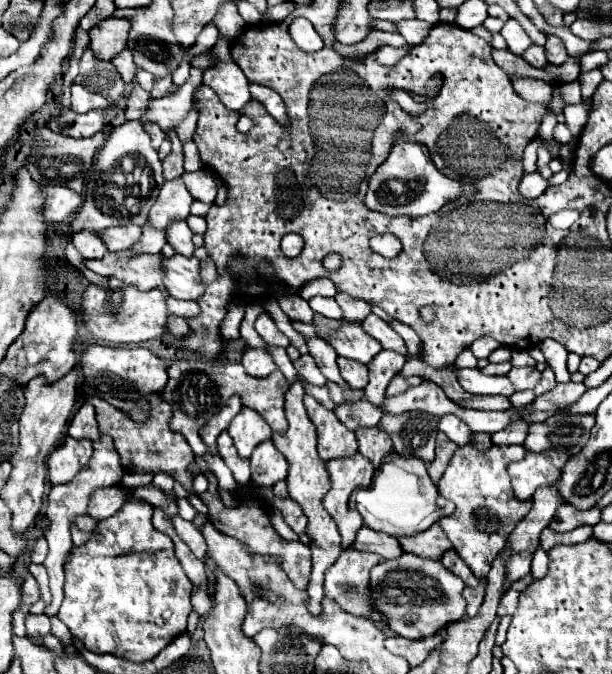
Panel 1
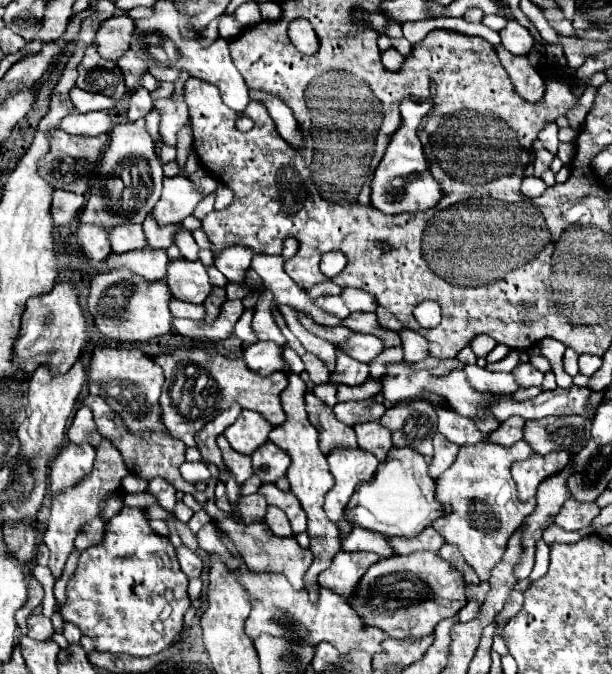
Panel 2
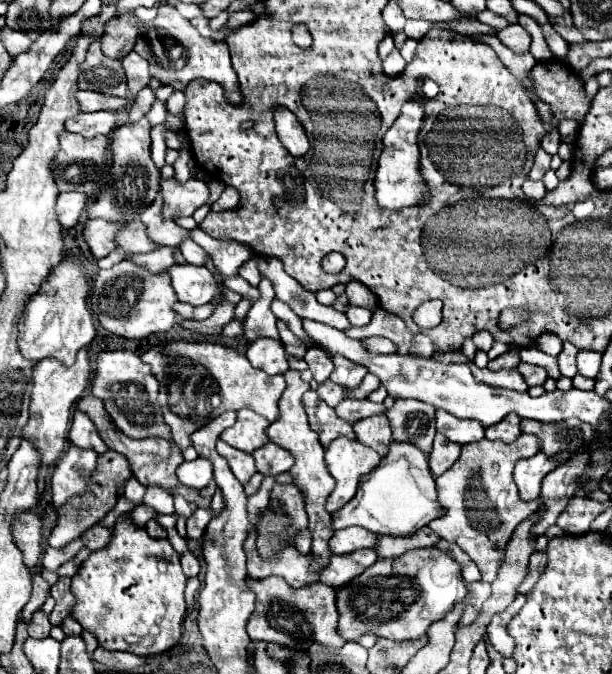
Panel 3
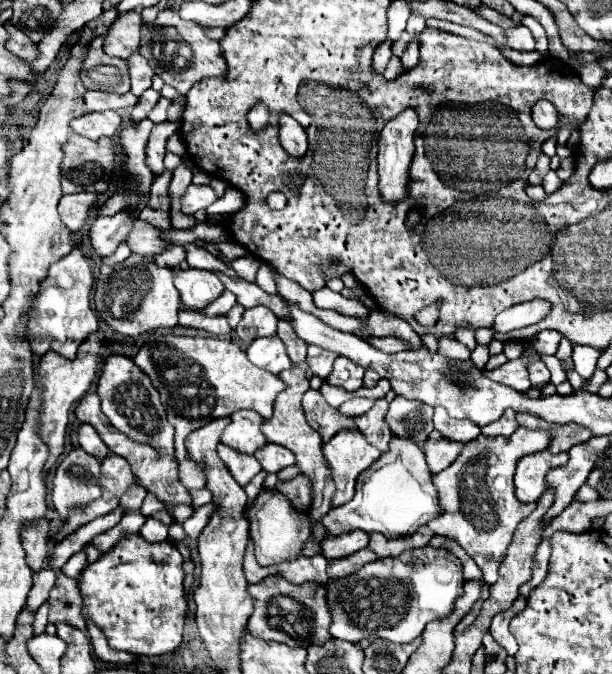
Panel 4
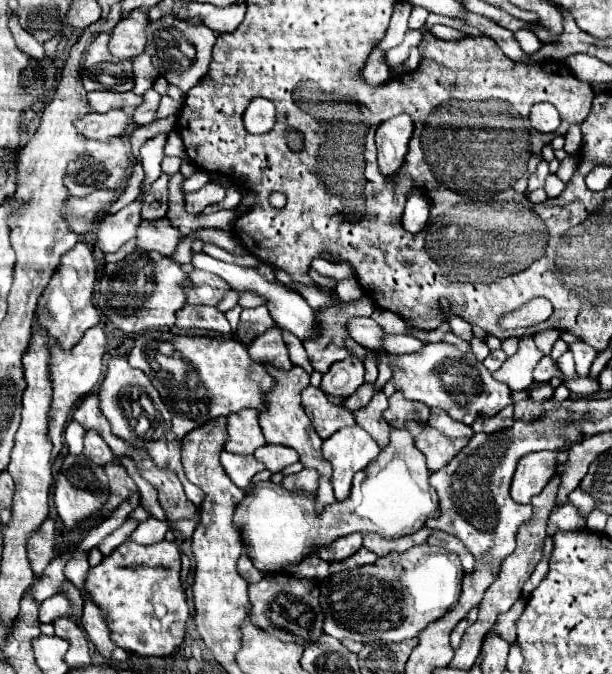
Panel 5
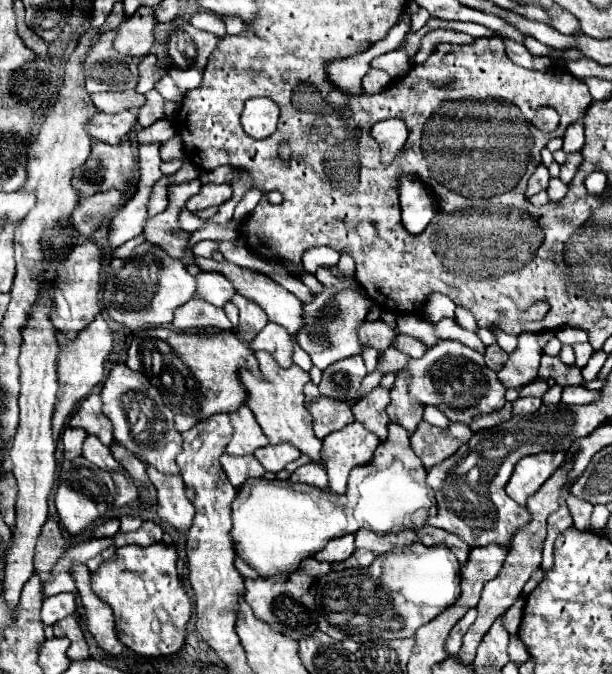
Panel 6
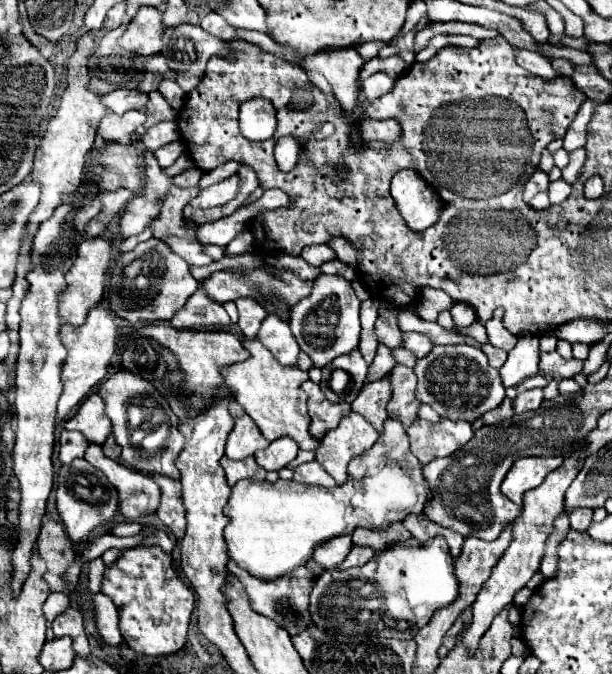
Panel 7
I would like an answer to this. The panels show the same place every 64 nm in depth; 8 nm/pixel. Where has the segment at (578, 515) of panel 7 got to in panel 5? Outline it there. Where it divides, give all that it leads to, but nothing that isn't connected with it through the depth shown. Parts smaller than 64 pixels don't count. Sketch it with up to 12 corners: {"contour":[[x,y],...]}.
{"contour":[[576,488],[570,494],[570,502],[588,512],[596,500],[588,496],[582,488]]}

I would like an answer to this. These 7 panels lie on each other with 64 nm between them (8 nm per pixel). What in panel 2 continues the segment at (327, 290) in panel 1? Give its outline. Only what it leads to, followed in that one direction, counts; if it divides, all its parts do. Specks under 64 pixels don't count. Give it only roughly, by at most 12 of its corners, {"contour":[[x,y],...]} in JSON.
{"contour":[[331,280],[306,290],[309,298],[340,295],[342,288]]}

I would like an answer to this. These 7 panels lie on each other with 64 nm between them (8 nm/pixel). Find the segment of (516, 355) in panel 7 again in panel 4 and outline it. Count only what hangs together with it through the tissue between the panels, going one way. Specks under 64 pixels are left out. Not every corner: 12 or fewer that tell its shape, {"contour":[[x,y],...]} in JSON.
{"contour":[[524,344],[528,358],[486,370],[492,382],[528,392],[526,364],[538,358],[532,344]]}

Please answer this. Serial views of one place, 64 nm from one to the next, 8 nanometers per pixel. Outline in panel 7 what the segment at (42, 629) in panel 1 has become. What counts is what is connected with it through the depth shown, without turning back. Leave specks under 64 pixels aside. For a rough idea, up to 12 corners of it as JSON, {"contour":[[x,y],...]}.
{"contour":[[52,592],[44,602],[44,616],[52,622],[66,608],[70,608],[70,596]]}

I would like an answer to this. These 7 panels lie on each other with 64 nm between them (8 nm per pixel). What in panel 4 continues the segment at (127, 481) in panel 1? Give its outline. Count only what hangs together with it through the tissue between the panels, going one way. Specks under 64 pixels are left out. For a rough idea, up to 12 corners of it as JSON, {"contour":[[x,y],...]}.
{"contour":[[132,484],[120,498],[124,510],[136,510],[146,498],[146,490]]}

